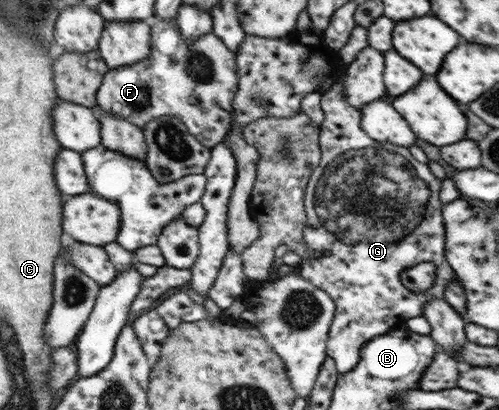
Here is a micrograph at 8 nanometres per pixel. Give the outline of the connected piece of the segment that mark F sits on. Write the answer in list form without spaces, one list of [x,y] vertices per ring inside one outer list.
[[[152,16],[148,22],[151,24],[149,57],[131,66],[109,69],[95,96],[97,106],[114,118],[127,120],[140,128],[165,114],[177,116],[187,126],[191,138],[211,149],[223,142],[232,127],[233,98],[238,86],[236,52],[232,52],[212,32],[193,40],[192,44],[186,44],[174,18],[165,20]]]

